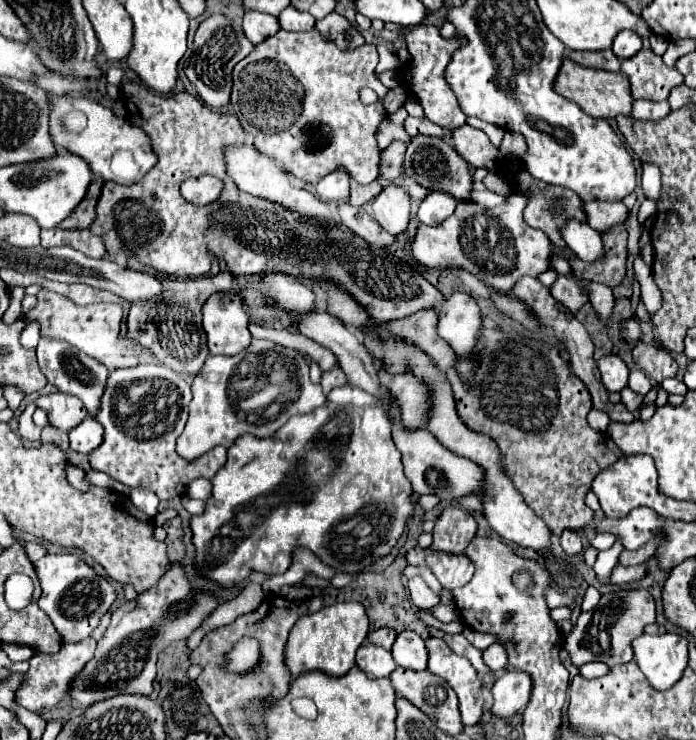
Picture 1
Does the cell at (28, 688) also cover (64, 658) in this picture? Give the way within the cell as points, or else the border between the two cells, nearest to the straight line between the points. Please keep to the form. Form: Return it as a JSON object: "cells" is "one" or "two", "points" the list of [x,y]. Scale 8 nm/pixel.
{"cells":"one","points":[[28,693],[58,691]]}

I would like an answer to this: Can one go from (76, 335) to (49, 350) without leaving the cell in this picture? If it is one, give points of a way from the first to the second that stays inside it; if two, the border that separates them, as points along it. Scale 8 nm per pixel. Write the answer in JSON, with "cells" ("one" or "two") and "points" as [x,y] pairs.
{"cells":"two","points":[[42,336],[52,340],[68,341],[68,344],[74,345],[77,349],[87,353],[88,356],[102,361],[110,372]]}

